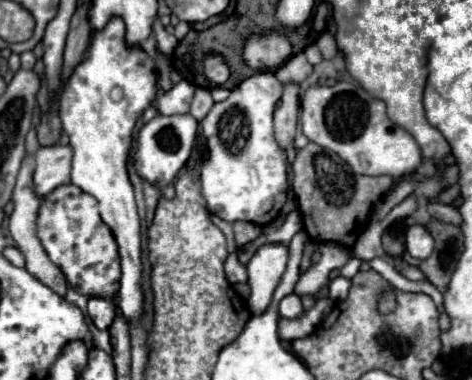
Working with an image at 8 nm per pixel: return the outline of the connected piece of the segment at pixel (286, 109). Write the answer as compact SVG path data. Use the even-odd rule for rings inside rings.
M287 85L283 89L279 107L275 109L275 139L283 151L287 151L293 145L297 111L299 111L299 85Z

